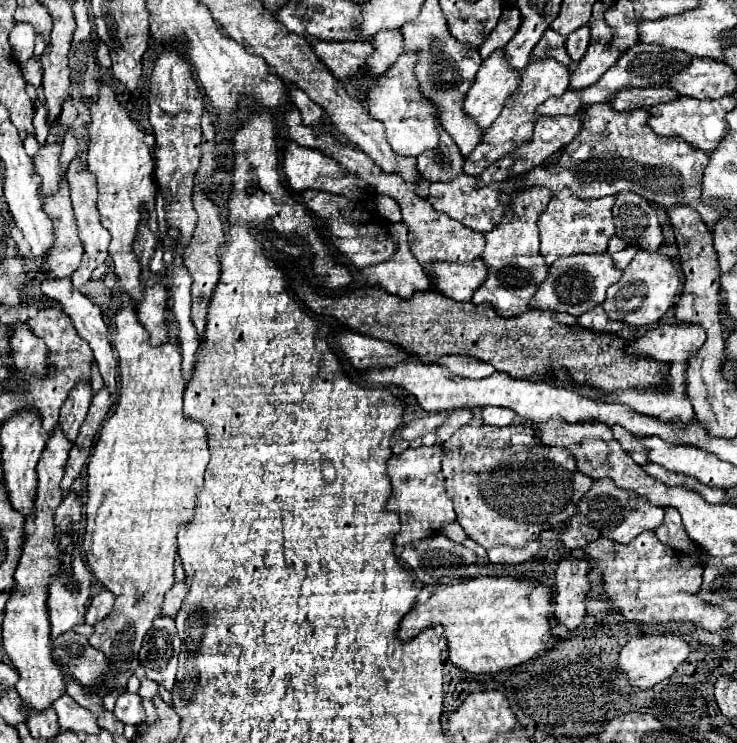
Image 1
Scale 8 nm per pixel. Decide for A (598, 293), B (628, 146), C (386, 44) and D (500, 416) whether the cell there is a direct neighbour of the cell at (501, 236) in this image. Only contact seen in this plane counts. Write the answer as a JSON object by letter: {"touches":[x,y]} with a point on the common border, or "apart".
{"A":{"touches":[538,288]},"B":{"touches":[536,186]},"C":"apart","D":"apart"}

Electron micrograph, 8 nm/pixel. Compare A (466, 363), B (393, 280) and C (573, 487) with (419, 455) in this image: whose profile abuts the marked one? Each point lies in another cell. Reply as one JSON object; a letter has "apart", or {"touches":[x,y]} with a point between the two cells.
{"A":"apart","B":"apart","C":{"touches":[442,483]}}

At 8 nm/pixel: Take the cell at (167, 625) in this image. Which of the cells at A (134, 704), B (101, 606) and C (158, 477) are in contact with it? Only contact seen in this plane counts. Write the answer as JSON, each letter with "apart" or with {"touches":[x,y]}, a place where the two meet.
{"A":"apart","B":"apart","C":{"touches":[150,626]}}

